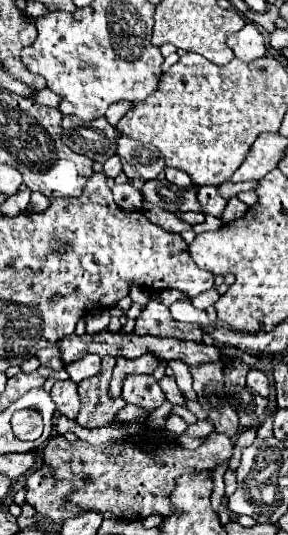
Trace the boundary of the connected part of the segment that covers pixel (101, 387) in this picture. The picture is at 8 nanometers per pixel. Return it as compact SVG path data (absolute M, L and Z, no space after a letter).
M102 358L102 370L94 378L82 380L78 384L78 393L82 408L75 421L85 428L98 428L116 424L116 414L126 406L122 398L108 396L108 384L114 368L114 358Z

